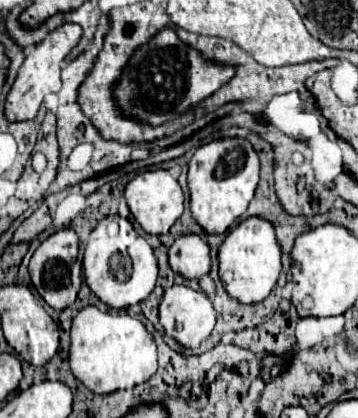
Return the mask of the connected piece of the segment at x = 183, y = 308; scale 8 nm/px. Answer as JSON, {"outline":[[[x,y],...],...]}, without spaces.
{"outline":[[[172,285],[170,289],[164,291],[164,297],[160,303],[160,323],[166,335],[174,337],[180,345],[188,349],[194,349],[212,333],[216,323],[216,313],[210,299],[202,291],[194,291],[186,285]]]}

